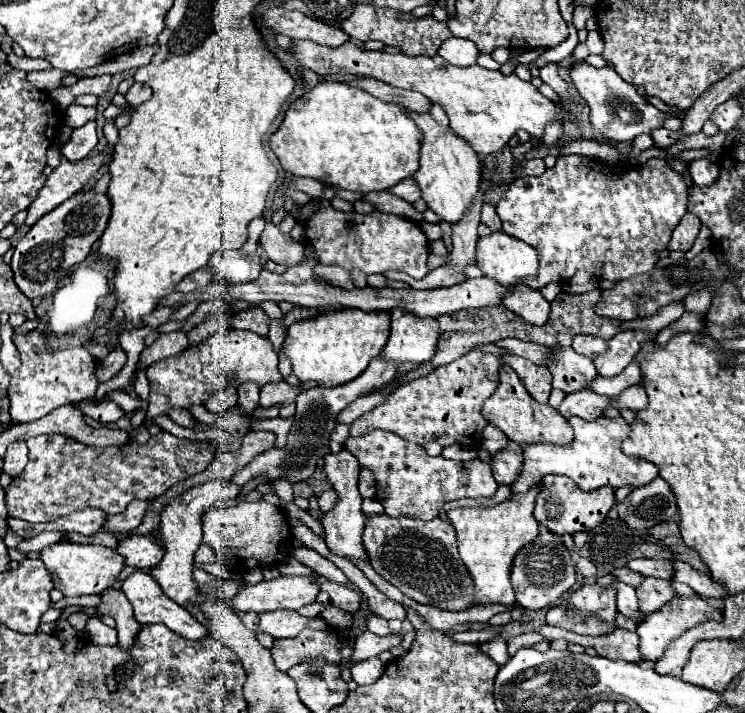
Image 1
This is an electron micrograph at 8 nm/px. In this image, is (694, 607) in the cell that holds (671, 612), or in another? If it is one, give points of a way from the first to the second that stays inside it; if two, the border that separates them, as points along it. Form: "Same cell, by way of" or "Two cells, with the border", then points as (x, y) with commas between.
Same cell, by way of (675, 615)

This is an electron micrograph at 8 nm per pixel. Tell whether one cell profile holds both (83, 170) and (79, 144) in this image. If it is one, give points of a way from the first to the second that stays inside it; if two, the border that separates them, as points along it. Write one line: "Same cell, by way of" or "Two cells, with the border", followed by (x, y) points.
Two cells, with the border (62, 154), (64, 154), (68, 158), (68, 161), (71, 162), (78, 162), (84, 160), (86, 157), (89, 157), (90, 155)

